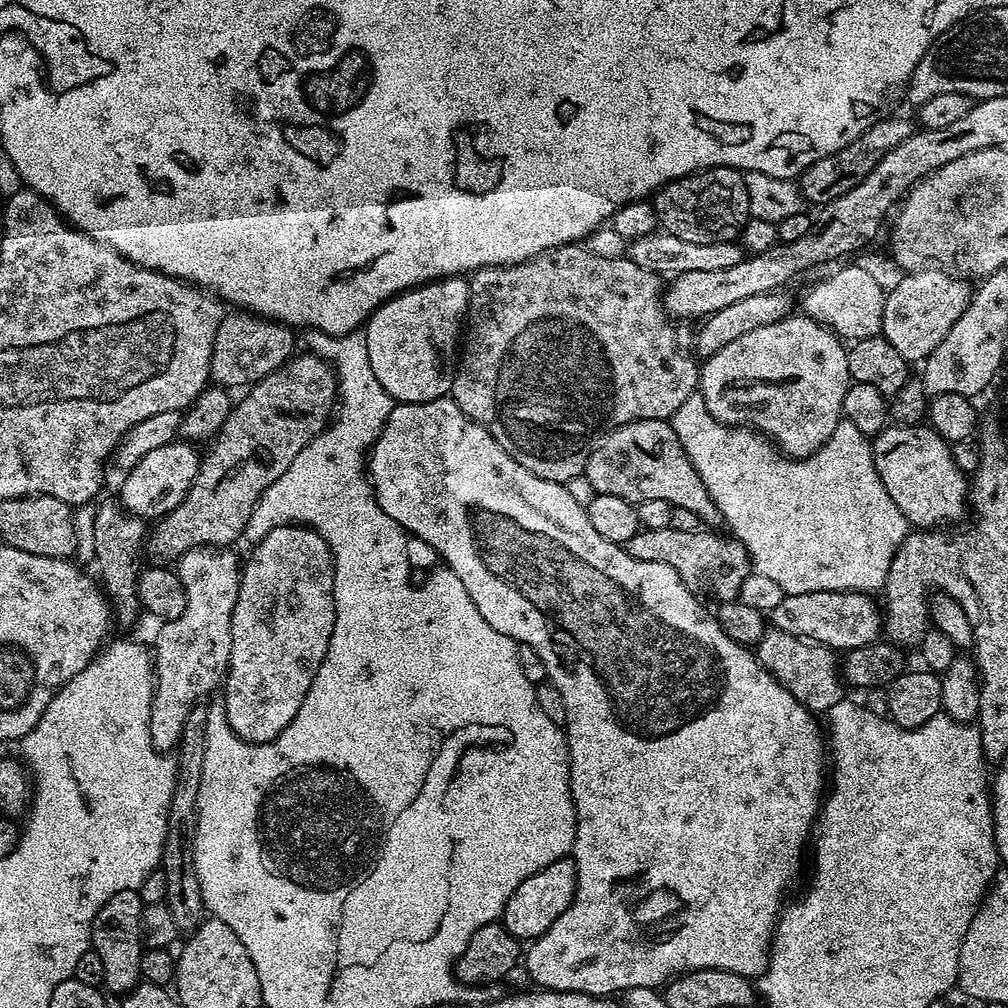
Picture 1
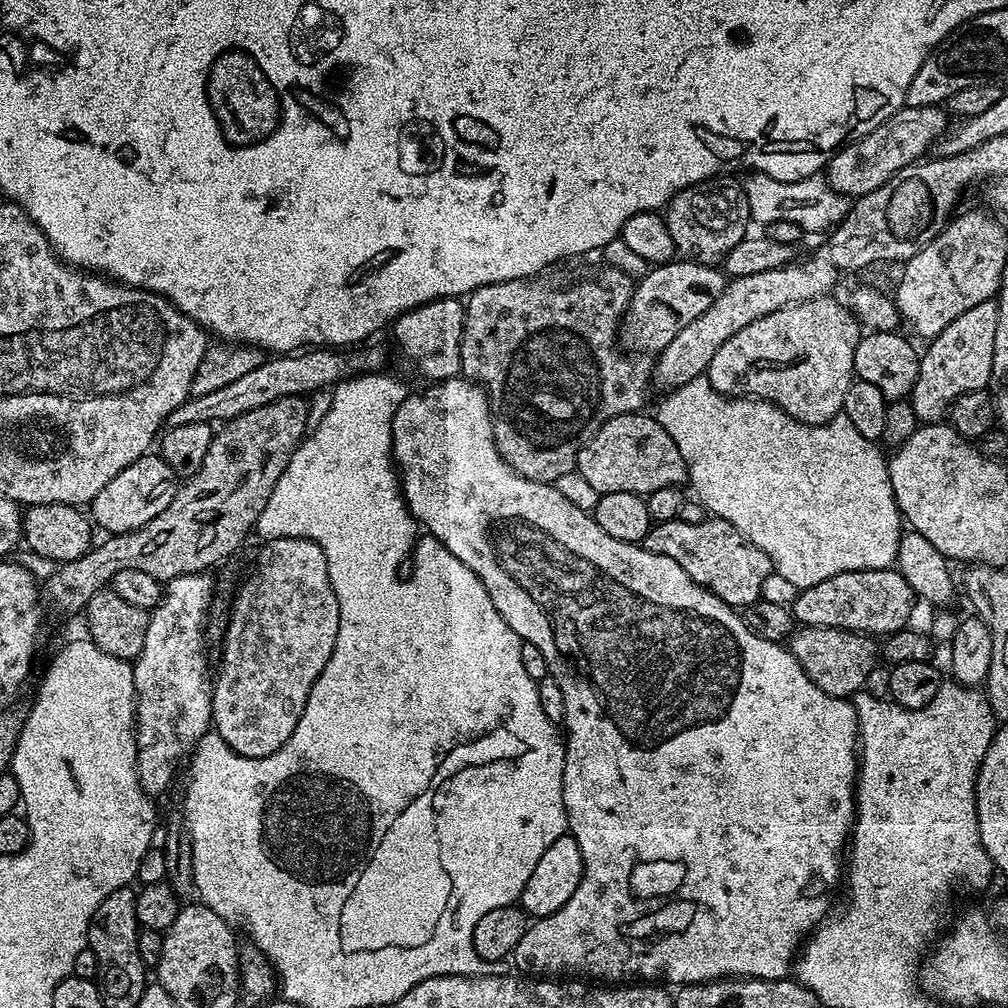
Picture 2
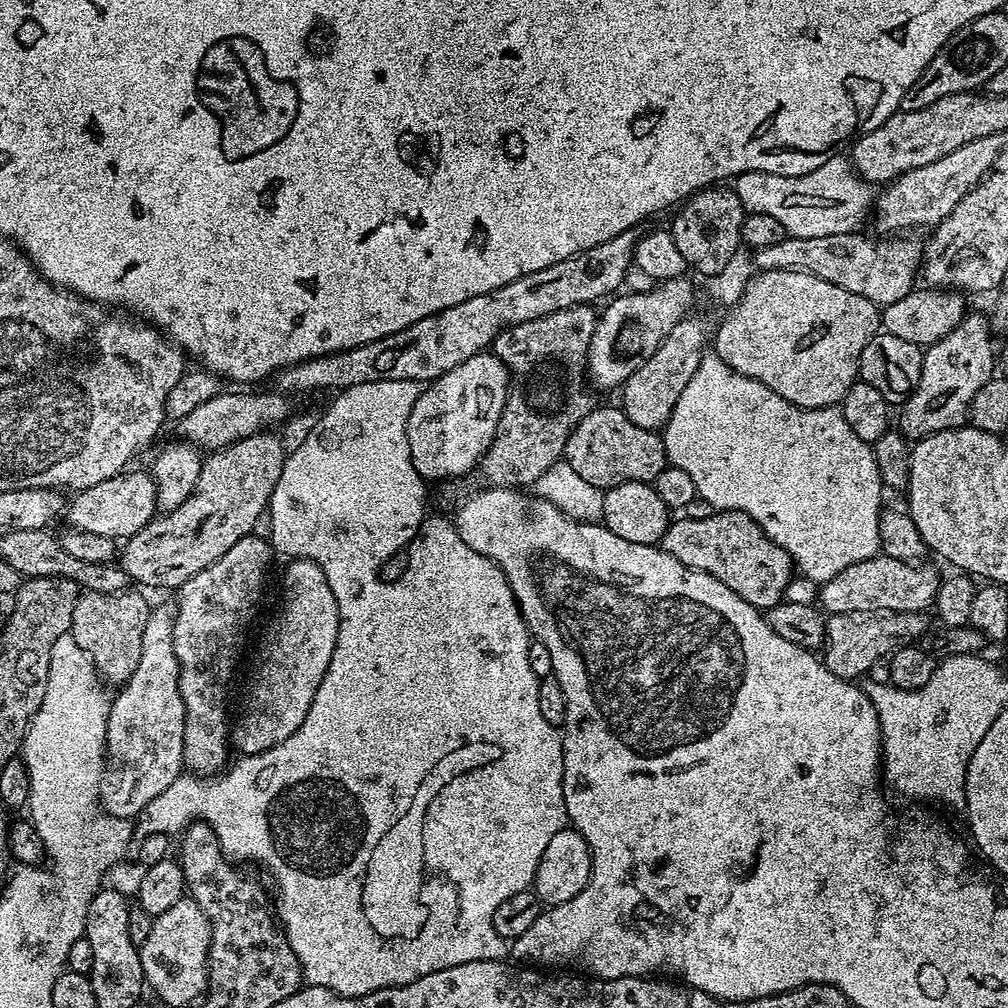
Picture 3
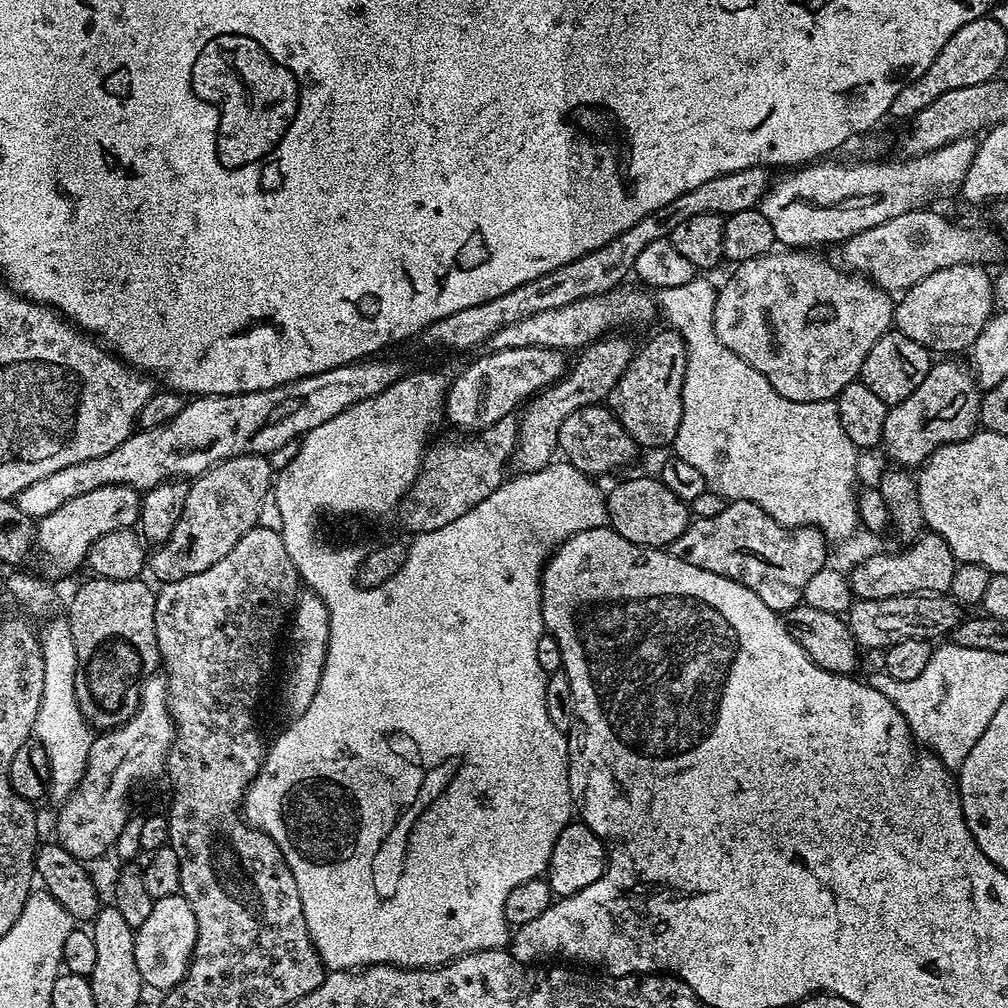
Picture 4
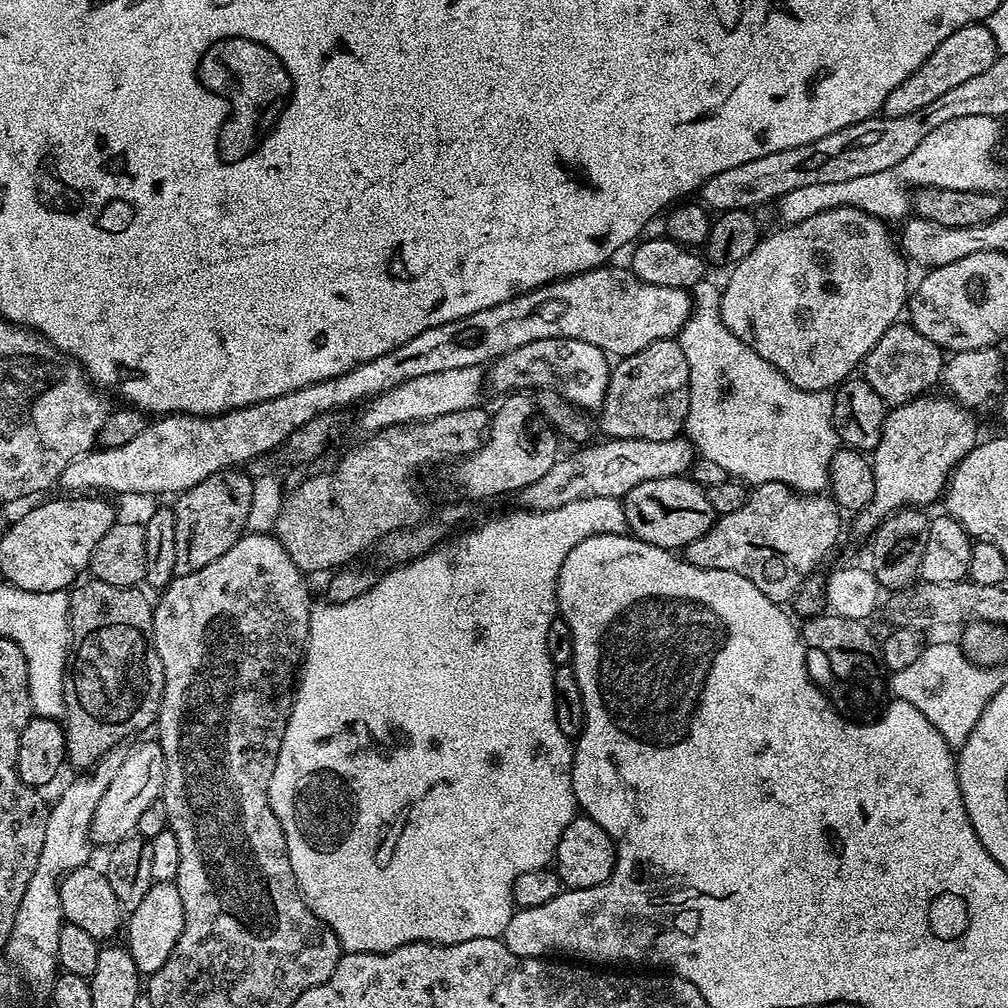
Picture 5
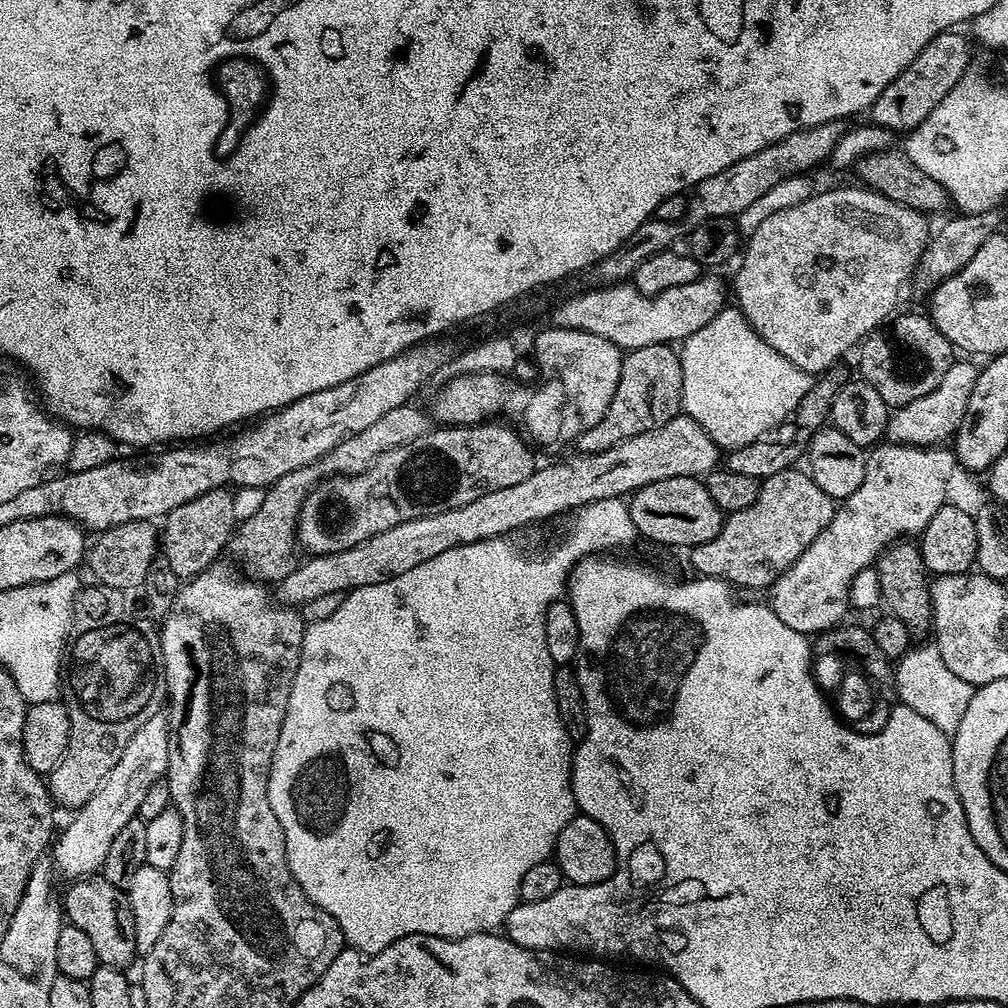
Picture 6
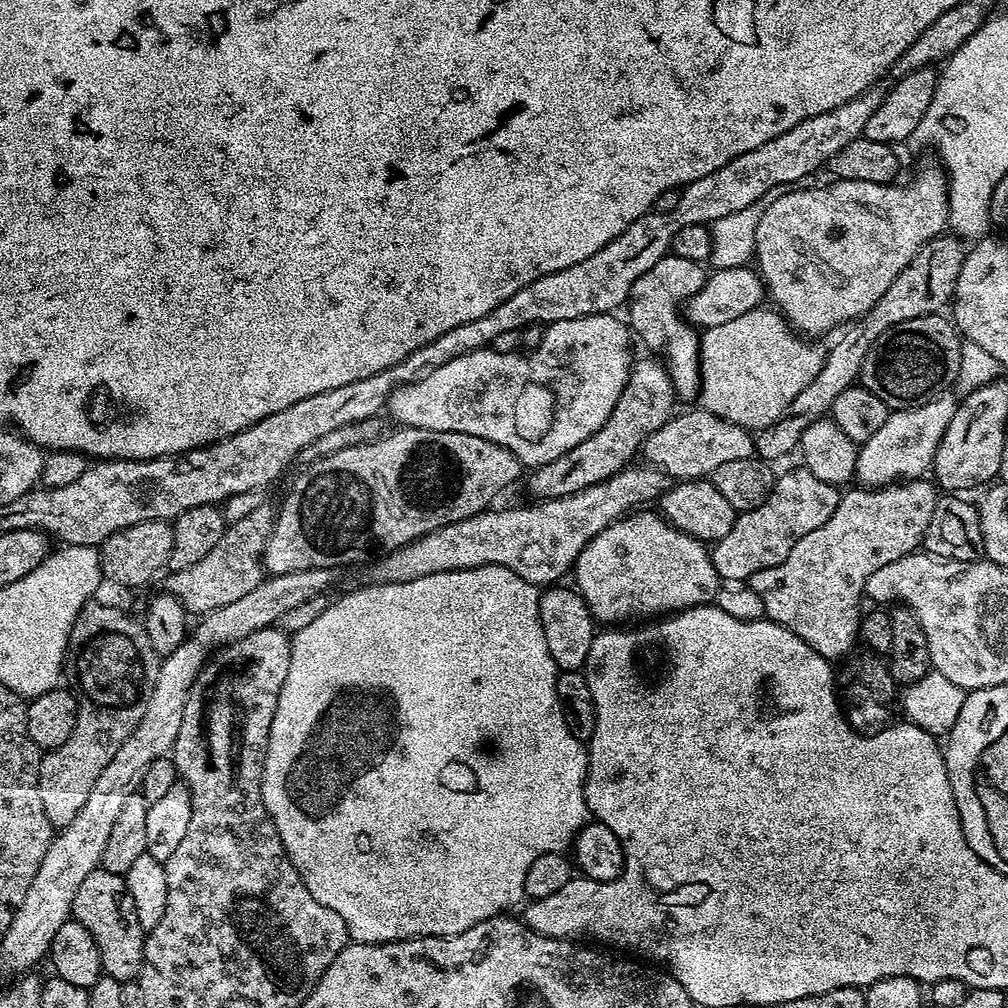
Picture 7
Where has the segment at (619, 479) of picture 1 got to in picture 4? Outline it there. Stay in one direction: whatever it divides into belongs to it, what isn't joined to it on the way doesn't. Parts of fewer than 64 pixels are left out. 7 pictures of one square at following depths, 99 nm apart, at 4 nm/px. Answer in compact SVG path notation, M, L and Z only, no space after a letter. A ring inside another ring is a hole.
M592 404L587 410L571 412L558 430L558 452L567 463L589 478L601 478L615 468L624 468L636 456L638 445L618 422L611 408Z

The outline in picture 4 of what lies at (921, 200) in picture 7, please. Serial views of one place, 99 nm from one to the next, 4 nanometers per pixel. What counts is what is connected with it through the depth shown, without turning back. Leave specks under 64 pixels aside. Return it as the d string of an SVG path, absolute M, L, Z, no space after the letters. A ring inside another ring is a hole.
M773 250L766 256L750 258L746 262L735 265L731 269L732 277L724 285L722 283L719 285L712 306L714 330L718 334L722 346L734 350L734 354L738 354L738 358L750 362L750 366L754 366L754 370L758 370L758 374L762 374L767 378L770 386L774 386L774 390L778 390L778 394L782 394L782 398L790 398L794 402L835 400L846 385L853 383L859 377L862 362L866 362L866 354L870 354L870 346L874 346L874 342L878 342L878 338L882 338L894 324L894 300L889 293L877 288L872 281L865 280L863 276L841 270L835 263L833 263L834 265L827 264L822 257L815 256L812 252L815 251Z

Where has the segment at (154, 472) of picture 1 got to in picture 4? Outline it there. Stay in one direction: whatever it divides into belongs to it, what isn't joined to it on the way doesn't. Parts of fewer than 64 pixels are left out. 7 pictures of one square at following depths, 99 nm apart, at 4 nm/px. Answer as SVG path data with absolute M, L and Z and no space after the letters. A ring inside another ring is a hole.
M121 484L98 486L98 490L90 490L90 494L78 494L78 498L70 498L66 506L58 506L54 514L46 514L35 525L34 544L44 555L48 568L56 576L64 576L83 565L88 559L90 546L102 538L102 534L110 534L110 530L132 528L140 519L141 493L134 488Z

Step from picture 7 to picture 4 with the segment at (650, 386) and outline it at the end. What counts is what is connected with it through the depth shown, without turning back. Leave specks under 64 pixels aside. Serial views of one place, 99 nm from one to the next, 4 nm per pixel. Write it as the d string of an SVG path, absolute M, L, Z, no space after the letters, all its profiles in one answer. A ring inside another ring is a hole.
M665 330L660 332L644 349L637 351L632 357L630 366L618 378L618 386L608 395L606 404L622 422L622 426L636 440L637 445L648 448L660 448L663 444L675 445L678 434L678 422L682 422L682 386L686 378L686 346L676 332Z

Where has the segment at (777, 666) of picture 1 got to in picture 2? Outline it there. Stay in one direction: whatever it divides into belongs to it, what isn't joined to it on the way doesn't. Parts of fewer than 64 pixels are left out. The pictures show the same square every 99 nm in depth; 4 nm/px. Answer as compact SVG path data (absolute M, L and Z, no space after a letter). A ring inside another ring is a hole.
M800 626L790 636L792 657L826 694L850 698L861 691L878 660L878 644L871 635L847 632L841 628L810 628Z

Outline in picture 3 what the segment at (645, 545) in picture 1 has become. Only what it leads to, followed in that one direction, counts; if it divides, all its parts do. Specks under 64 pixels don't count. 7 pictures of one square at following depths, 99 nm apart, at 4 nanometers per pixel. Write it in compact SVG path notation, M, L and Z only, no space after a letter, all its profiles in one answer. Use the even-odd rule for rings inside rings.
M714 511L708 518L673 519L659 547L678 558L682 566L718 578L750 606L767 610L784 600L784 591L794 575L792 556L775 544L745 512Z

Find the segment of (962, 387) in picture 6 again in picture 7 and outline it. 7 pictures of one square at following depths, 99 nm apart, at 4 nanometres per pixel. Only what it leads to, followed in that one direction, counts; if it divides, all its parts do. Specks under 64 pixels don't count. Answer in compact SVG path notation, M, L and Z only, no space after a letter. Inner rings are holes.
M946 391L922 406L889 411L882 427L865 444L859 445L855 479L870 489L923 477L931 469L938 442L942 442L942 434L946 434L946 426L950 426L950 418L956 413L958 400L952 395Z

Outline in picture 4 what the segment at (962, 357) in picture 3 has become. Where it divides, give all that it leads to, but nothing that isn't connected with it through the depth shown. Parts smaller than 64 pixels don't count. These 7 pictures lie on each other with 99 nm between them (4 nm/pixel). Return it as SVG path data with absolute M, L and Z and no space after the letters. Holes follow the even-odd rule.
M944 358L941 362L933 363L932 368L922 378L922 383L918 385L918 390L910 394L902 402L891 405L886 414L886 426L884 427L884 438L882 448L888 451L888 456L893 465L899 466L905 470L919 469L942 446L950 442L962 442L970 438L972 433L977 431L980 422L980 398L981 389L976 387L976 380L971 371L963 363L955 364L955 359Z

